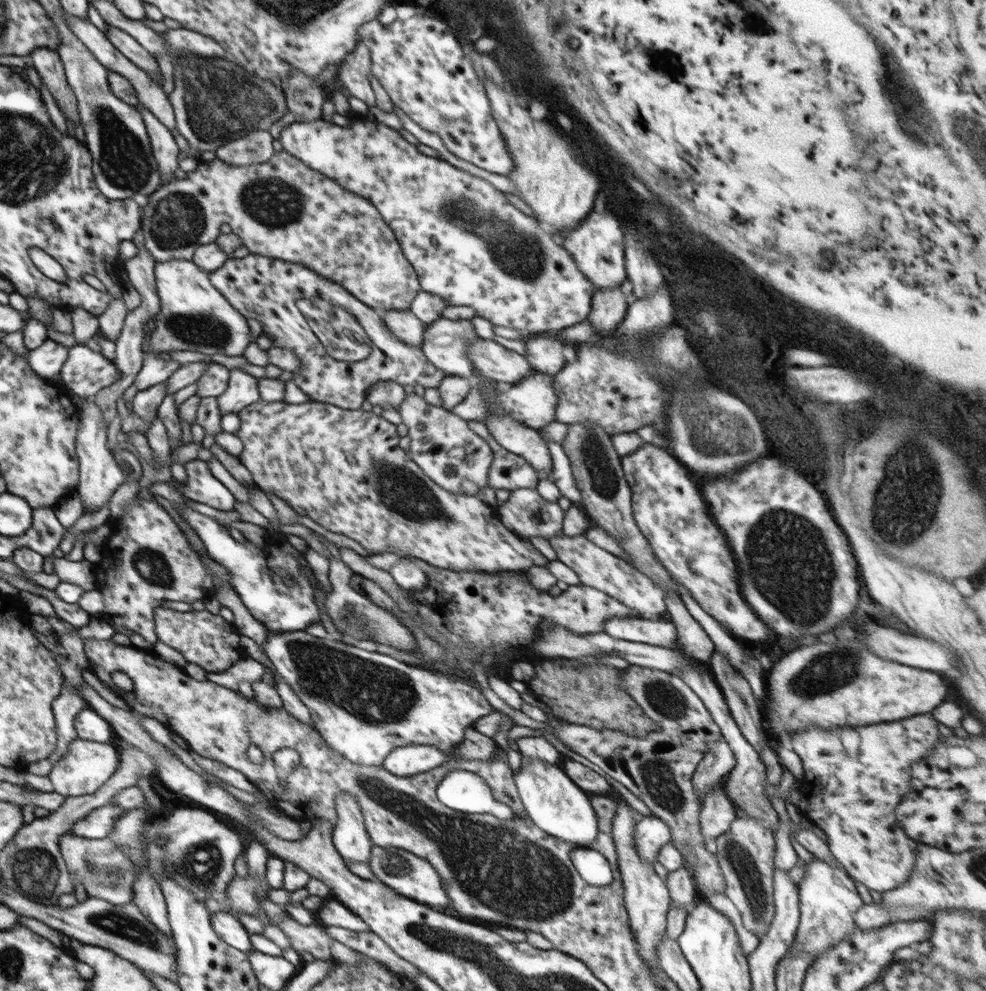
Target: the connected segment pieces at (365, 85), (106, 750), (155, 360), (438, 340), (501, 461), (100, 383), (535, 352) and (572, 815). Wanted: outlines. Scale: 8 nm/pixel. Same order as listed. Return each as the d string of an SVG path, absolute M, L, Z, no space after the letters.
M360 42L350 53L351 64L347 66L342 63L337 74L342 80L345 93L362 100L369 107L376 107L374 91L370 87L368 76L371 74L371 52L368 47Z
M76 738L68 747L69 751L53 763L49 773L54 791L64 797L95 794L118 768L120 754L116 753L116 748L110 743L102 744Z
M144 354L143 365L133 382L134 386L138 390L146 390L151 386L156 386L167 380L181 366L181 363L165 356Z
M441 317L427 326L420 349L431 364L447 375L468 377L474 368L467 348L474 339L480 338L472 320L452 321Z
M482 422L478 424L478 434L490 440L490 448L493 450L493 464L488 486L509 491L518 488L537 488L540 478L533 466L530 466L522 457L506 450Z
M84 344L69 348L69 355L60 371L61 386L80 397L92 398L110 386L115 373L113 361Z
M541 333L525 342L526 360L531 364L533 372L555 375L564 368L564 347L566 342L557 335Z
M519 752L519 753L522 756L522 766L520 767L520 771L518 771L518 773L516 773L516 776L514 776L514 778L515 778L515 785L517 786L518 794L520 795L520 800L521 800L521 802L523 804L523 808L524 808L524 810L526 812L527 816L530 817L531 821L540 830L543 830L543 832L545 832L546 834L549 834L550 836L554 836L558 840L563 840L564 842L569 842L569 844L572 844L574 847L586 847L586 848L590 848L590 846L596 840L596 837L597 837L597 834L598 834L598 831L599 831L599 824L597 823L596 814L594 814L594 810L592 810L592 804L590 804L590 800L588 800L588 798L590 798L589 793L587 793L585 790L582 790L579 786L576 786L576 784L574 784L574 782L571 781L571 778L561 768L557 767L556 765L548 764L547 762L542 762L541 760L533 760L533 758L529 758L529 756L523 756L523 754L521 754L521 752Z

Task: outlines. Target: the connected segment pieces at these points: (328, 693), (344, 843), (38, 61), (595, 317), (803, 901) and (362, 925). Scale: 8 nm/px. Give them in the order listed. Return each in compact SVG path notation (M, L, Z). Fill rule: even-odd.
M306 630L271 632L264 652L278 676L312 715L312 725L324 743L352 764L382 766L392 750L408 745L436 746L449 751L464 741L464 732L495 709L480 690L454 675L398 662L386 652L319 638Z
M336 796L337 823L333 828L333 845L345 863L369 862L373 842L363 823L360 806L354 796Z
M37 48L28 57L28 64L35 67L57 106L61 106L66 118L73 123L82 123L76 95L68 84L63 62L57 51L49 48Z
M620 286L596 289L592 297L592 310L587 321L596 329L599 338L615 333L617 326L626 316L628 304Z
M815 857L807 864L802 881L798 883L800 893L800 918L797 933L789 952L805 952L815 961L829 948L855 932L855 912L865 905L857 891L855 882L842 868Z
M330 898L327 902L316 911L314 917L319 924L326 926L340 926L340 928L348 928L354 932L371 931L369 926L353 913L346 905L340 901Z

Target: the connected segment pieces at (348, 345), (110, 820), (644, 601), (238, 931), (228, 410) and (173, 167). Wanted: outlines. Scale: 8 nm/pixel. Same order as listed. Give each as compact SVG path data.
M303 298L296 300L296 306L301 310L312 332L320 339L325 351L332 357L346 362L358 362L370 356L373 349L372 339L363 330L354 314L346 312L345 308L332 306L332 302L322 298Z
M118 806L96 808L88 816L75 822L74 826L67 833L89 839L108 837L114 830L116 821L125 813Z
M583 534L572 537L554 535L549 538L548 542L555 551L557 560L574 570L582 585L591 586L615 598L642 617L660 618L662 614L667 613L666 602L664 602L666 594L655 582L652 582L628 561L590 542Z
M217 911L211 914L210 922L214 932L229 946L246 954L253 949L248 931L233 914Z
M230 368L226 390L217 396L221 416L239 413L243 408L261 400L258 381L255 376L237 368Z
M141 105L141 115L143 116L154 158L160 168L162 175L161 185L168 185L172 181L176 181L174 176L178 170L178 154L180 148L175 141L174 135L169 128L158 120L146 107Z

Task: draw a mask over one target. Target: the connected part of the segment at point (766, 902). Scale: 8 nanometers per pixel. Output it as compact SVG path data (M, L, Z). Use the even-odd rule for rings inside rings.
M738 817L731 823L729 832L716 839L715 854L725 882L725 895L735 904L743 925L758 939L770 928L775 917L774 877L777 844L774 829L763 820Z

